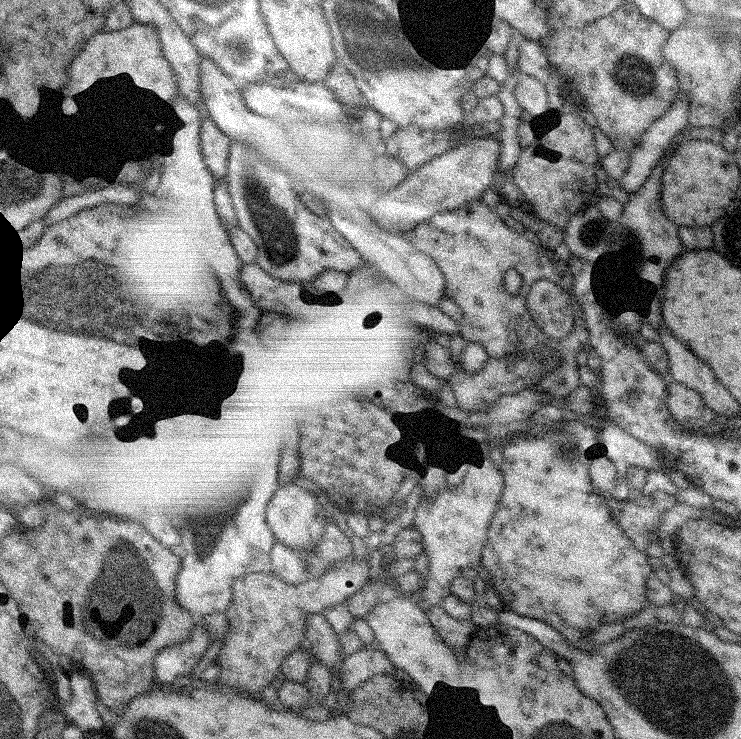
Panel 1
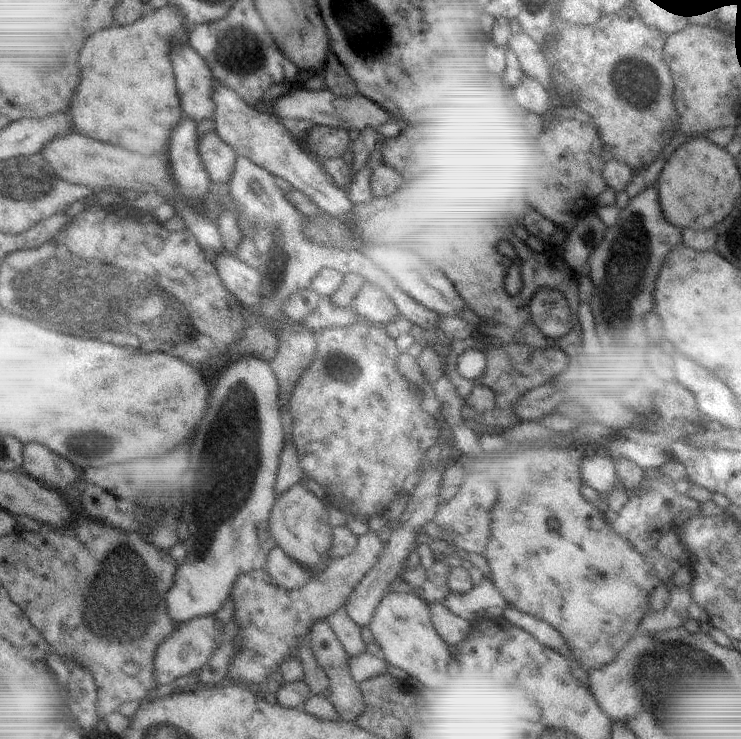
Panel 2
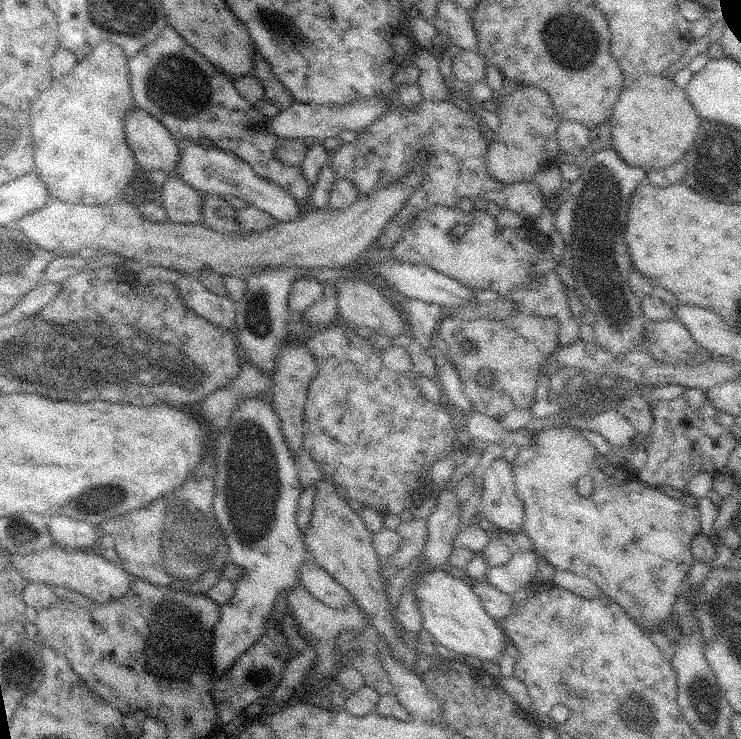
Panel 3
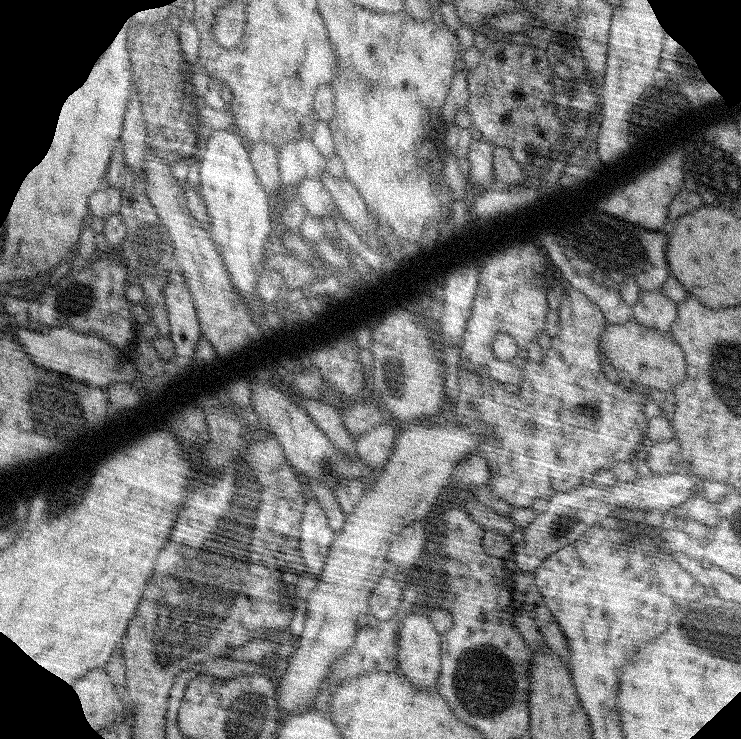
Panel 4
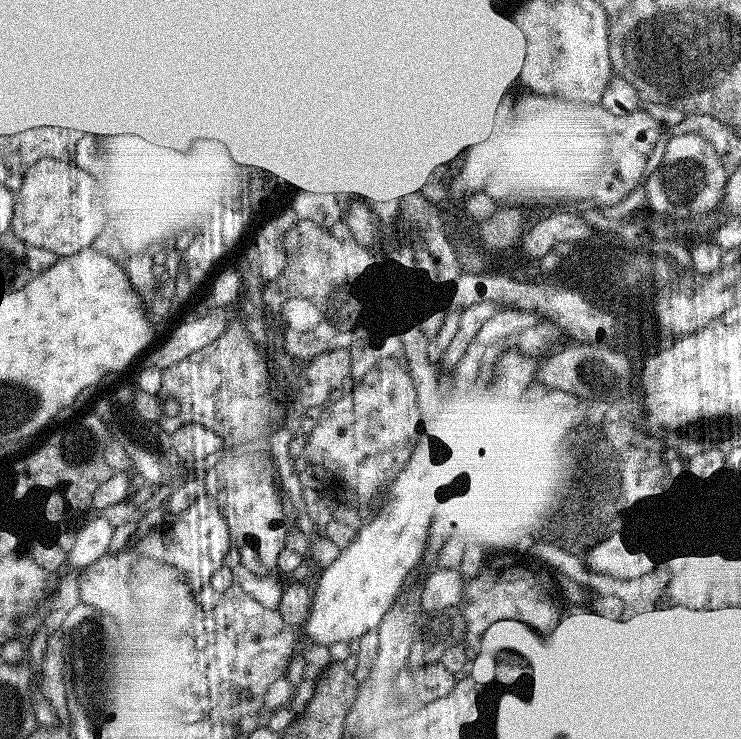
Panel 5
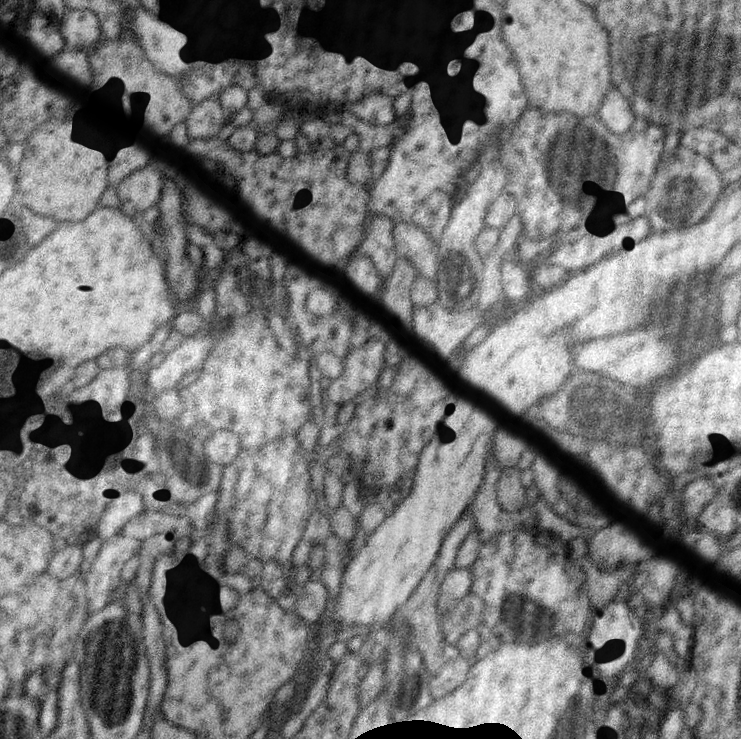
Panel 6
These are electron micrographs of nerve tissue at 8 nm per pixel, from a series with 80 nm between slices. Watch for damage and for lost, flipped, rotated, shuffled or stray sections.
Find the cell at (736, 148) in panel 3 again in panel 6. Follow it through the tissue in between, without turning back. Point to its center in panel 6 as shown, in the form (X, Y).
(2, 245)

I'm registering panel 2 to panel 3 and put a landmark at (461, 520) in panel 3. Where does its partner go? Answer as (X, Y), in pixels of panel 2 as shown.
(428, 535)

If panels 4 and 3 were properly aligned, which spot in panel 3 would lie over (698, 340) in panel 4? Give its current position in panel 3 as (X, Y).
(576, 101)

